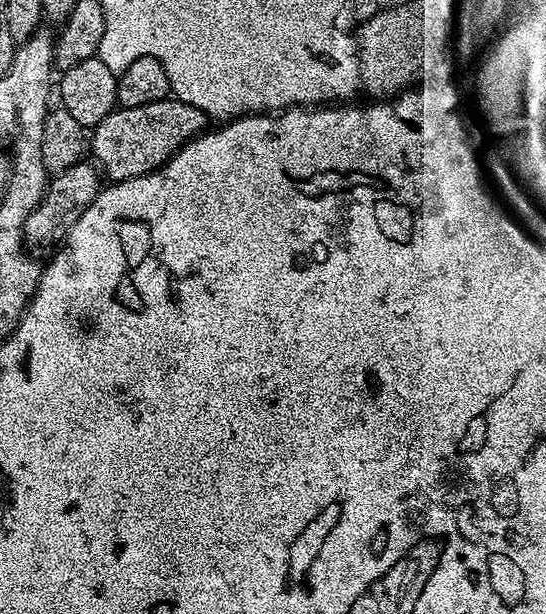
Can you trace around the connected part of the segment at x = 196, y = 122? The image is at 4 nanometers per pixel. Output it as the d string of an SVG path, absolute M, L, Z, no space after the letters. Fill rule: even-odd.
M176 98L147 102L147 106L131 106L130 108L118 106L107 114L107 118L103 118L103 122L99 122L91 130L91 152L93 148L94 156L92 159L96 167L110 181L130 180L133 176L142 176L161 168L188 140L194 140L196 136L206 131L207 124L205 123L207 123L207 117L203 110L195 106L187 106L187 102Z

